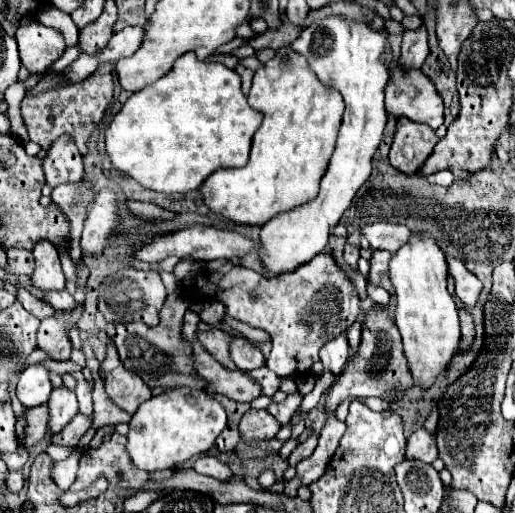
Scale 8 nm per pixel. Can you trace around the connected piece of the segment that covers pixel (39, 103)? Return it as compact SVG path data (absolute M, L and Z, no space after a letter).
M101 63L93 75L89 75L83 83L65 83L57 85L49 91L27 95L21 101L21 115L27 125L31 141L41 145L41 149L51 149L51 145L67 135L75 141L81 155L87 155L87 141L95 127L101 123L105 109L113 99L113 63Z

